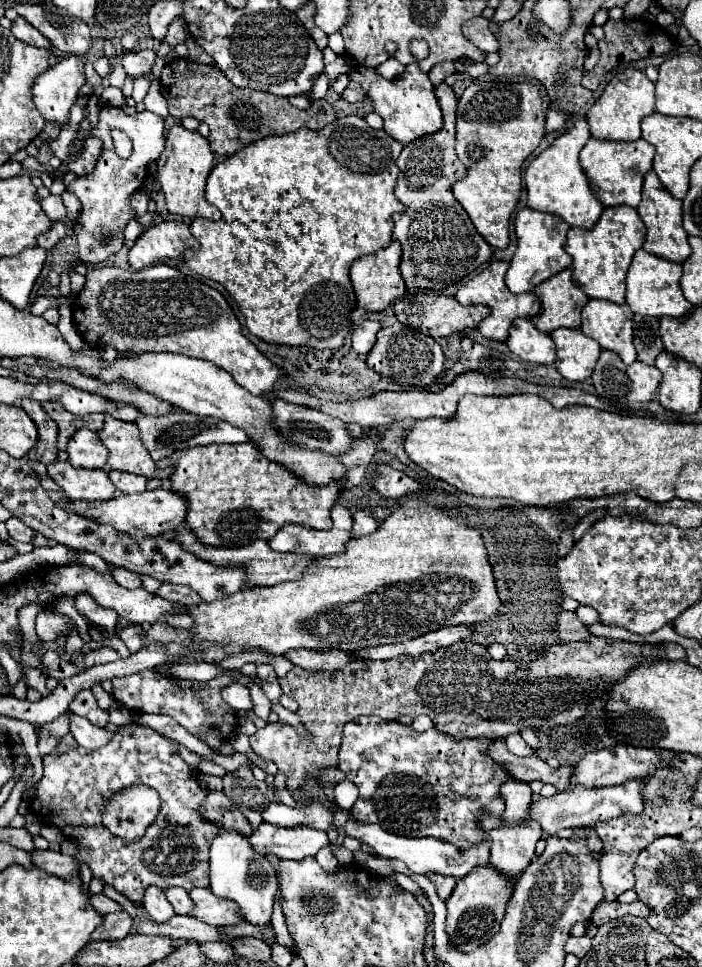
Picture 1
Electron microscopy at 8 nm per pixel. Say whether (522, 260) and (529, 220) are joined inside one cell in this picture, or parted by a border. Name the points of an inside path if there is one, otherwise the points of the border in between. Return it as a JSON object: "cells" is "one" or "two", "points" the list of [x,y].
{"cells":"one","points":[[527,237]]}

